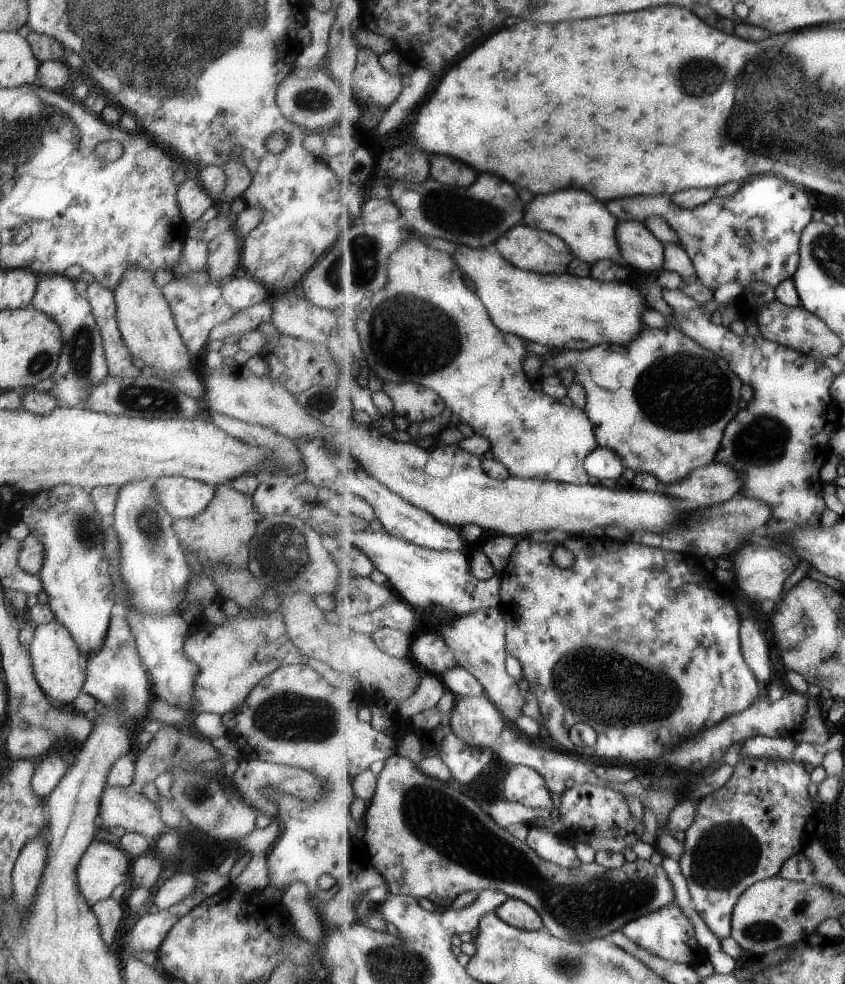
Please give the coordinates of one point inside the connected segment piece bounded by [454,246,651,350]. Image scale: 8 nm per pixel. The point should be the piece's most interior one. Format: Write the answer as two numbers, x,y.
562,311

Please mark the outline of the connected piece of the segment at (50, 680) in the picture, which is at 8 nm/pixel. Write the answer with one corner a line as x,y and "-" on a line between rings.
56,620
37,625
29,653
36,680
49,698
63,704
71,704
76,696
83,692
87,673
86,659
65,626

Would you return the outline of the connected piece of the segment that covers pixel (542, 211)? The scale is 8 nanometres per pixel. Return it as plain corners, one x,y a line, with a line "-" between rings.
570,188
570,190
560,190
556,194
550,194
550,196
538,196
532,204
528,204
524,223
558,234
558,236
566,239
566,242
570,244
576,257
584,259
590,264
595,265
598,261
608,259
614,260
614,262
622,262
622,264
626,263
632,269
628,264
628,260
625,258
625,252
622,250
621,242
618,238
618,226
621,224
620,220
610,212
610,207
606,202
598,200
596,196
592,196
586,190

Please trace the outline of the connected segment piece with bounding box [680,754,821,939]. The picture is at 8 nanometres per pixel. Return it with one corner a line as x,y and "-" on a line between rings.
741,754
732,780
700,801
696,820
685,832
686,852
680,863
698,912
721,939
733,936
734,912
742,894
757,882
780,875
786,862
818,838
816,824
821,819
808,790
810,784
812,776
805,764
780,758
748,758

